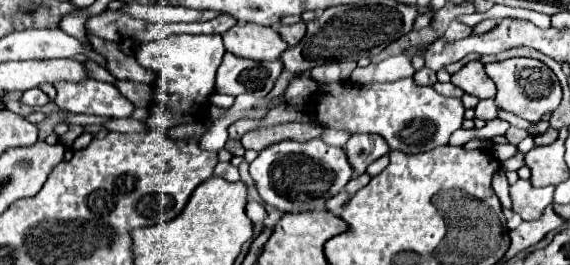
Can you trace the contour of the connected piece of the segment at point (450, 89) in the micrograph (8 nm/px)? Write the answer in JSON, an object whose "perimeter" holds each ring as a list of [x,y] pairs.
{"perimeter":[[[437,81],[437,83],[433,85],[433,89],[435,89],[439,95],[443,95],[443,97],[457,97],[457,99],[459,99],[459,97],[463,95],[463,91],[461,91],[459,87],[455,87],[453,83],[439,83],[439,81]]]}

